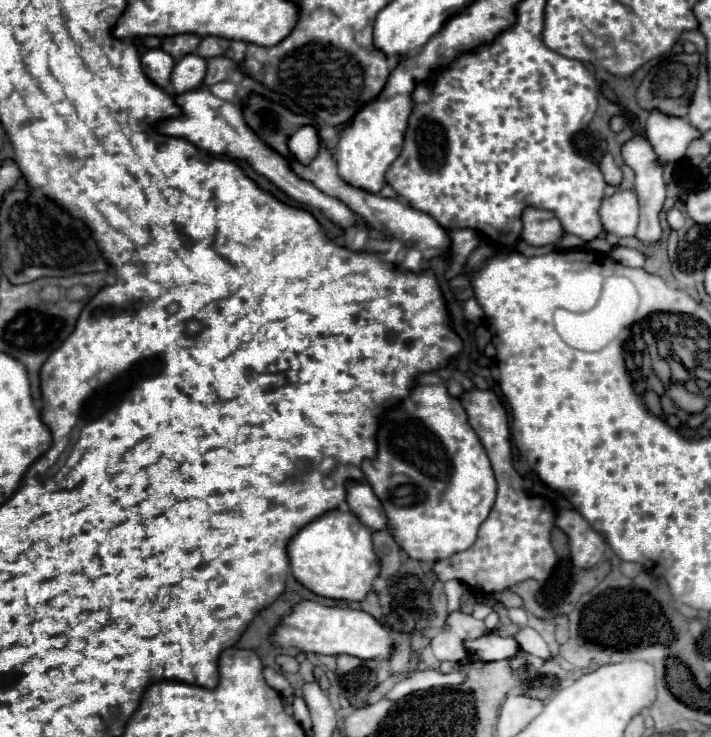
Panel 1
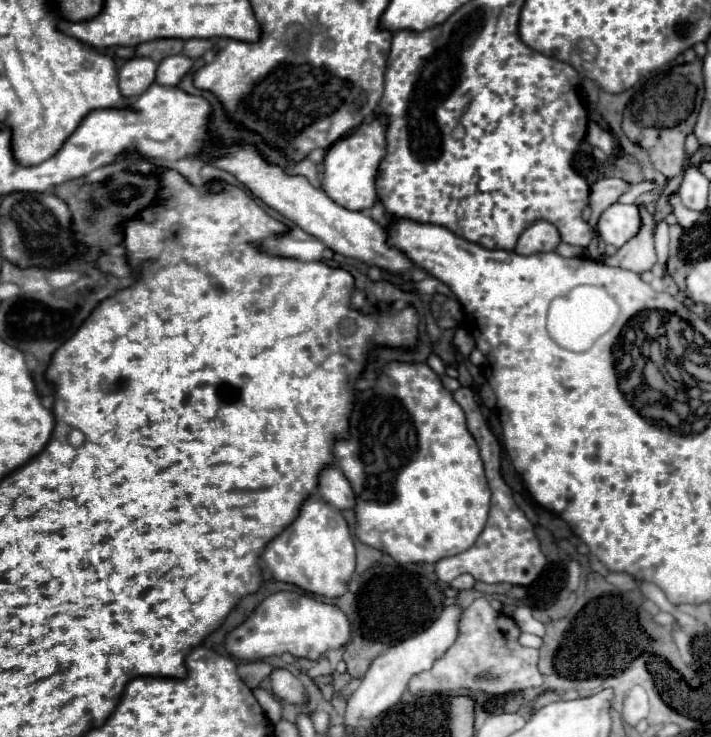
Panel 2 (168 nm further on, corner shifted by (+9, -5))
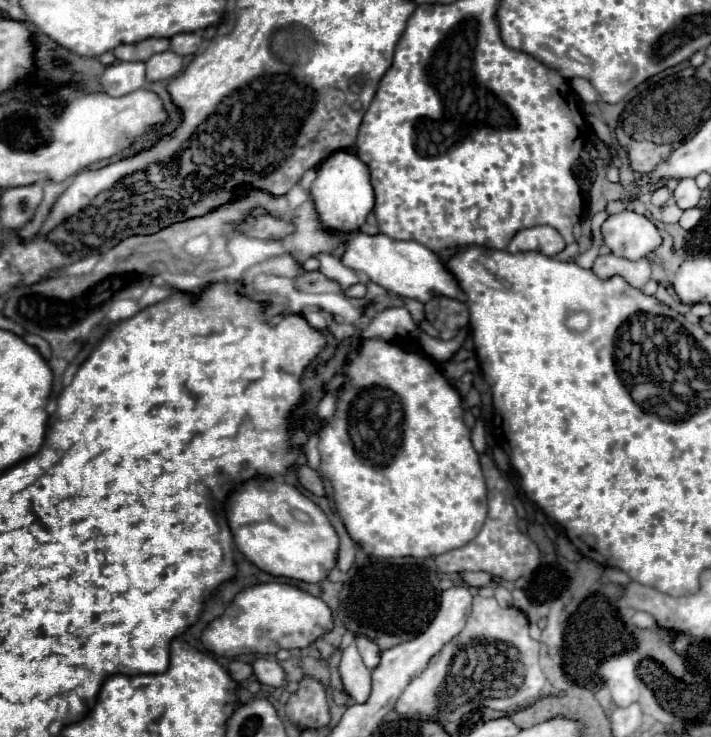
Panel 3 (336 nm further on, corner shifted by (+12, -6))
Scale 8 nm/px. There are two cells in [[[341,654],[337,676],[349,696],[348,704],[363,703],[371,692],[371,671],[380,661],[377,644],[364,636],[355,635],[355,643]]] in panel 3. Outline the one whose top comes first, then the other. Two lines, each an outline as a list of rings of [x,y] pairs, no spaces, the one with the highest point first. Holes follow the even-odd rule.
[[[355,635],[355,646],[362,656],[364,665],[372,671],[380,661],[381,653],[378,651],[377,644],[373,643],[373,640],[365,639],[364,636]]]
[[[355,643],[350,644],[341,654],[337,676],[345,694],[349,696],[348,704],[363,703],[371,692],[371,670],[364,665]]]

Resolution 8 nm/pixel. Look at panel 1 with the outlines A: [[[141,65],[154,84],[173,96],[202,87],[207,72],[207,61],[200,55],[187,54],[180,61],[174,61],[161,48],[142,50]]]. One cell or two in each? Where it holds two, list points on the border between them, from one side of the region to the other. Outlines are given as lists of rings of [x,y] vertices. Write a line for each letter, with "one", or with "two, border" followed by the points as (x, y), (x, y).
A: two, border (176, 61), (172, 66), (169, 78), (172, 93)

